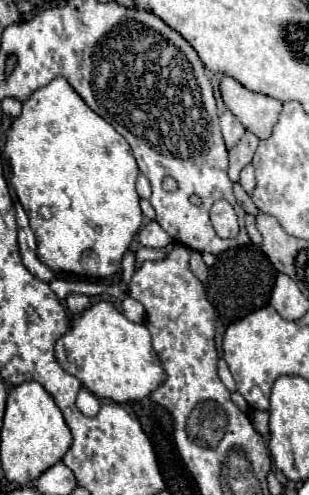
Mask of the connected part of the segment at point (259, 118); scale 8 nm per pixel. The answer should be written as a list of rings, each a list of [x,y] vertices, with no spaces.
[[[223,76],[221,80],[221,96],[227,110],[231,110],[249,132],[261,140],[269,138],[281,114],[283,104],[279,100],[251,92],[229,76]]]

